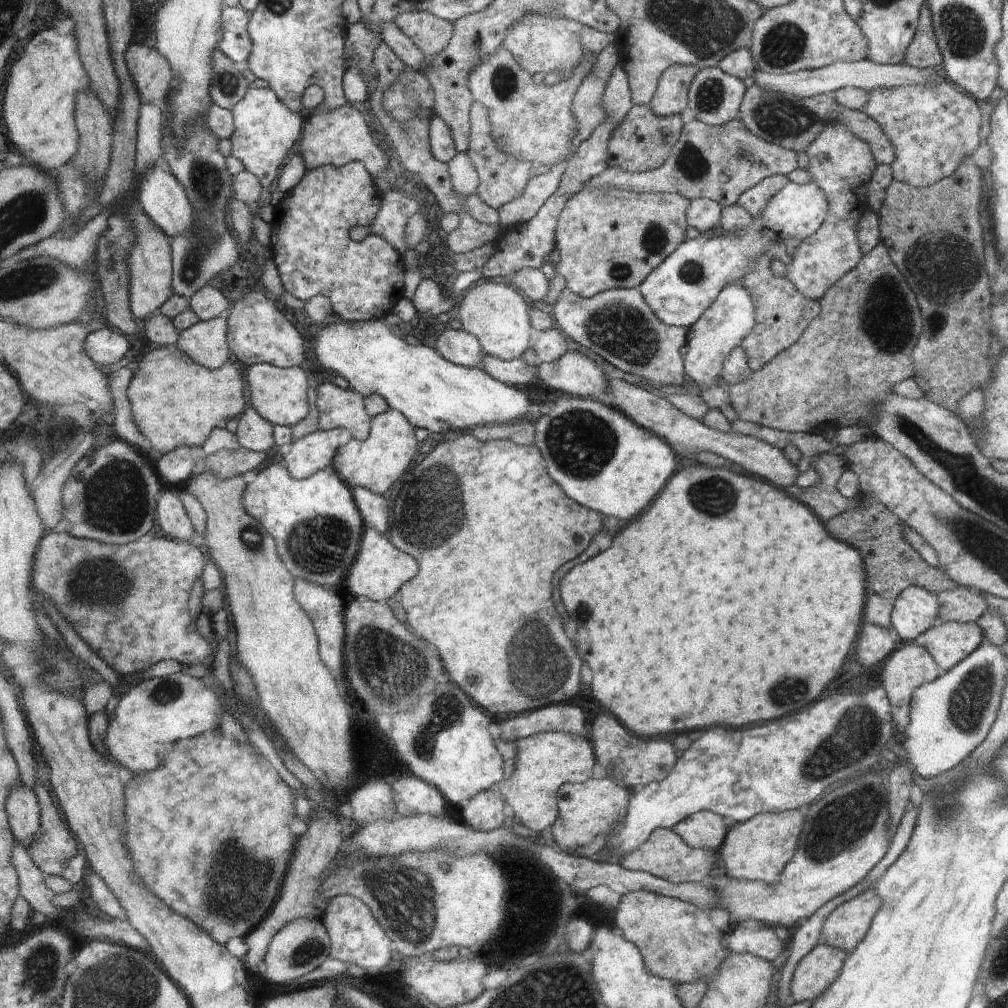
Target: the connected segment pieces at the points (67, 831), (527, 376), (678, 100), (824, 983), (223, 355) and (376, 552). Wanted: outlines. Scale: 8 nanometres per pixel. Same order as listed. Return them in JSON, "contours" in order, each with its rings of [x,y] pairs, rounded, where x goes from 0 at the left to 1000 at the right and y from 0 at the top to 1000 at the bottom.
{"contours":[[[[36,773],[34,785],[43,806],[43,825],[40,835],[30,841],[36,857],[47,867],[62,869],[65,855],[77,849],[77,831],[62,810],[50,784],[46,784],[40,773]]],[[[482,352],[479,356],[478,366],[484,370],[484,373],[495,377],[498,381],[517,385],[524,379],[528,379],[528,375],[532,374],[532,369],[534,369],[533,363],[520,359],[518,354],[501,358],[486,352]]],[[[667,63],[657,72],[653,90],[643,103],[651,115],[675,115],[681,107],[681,93],[685,93],[686,83],[694,68],[688,65]]],[[[813,934],[793,953],[787,965],[785,988],[788,994],[808,993],[831,970],[839,942]]],[[[227,314],[198,318],[194,323],[182,327],[177,345],[186,349],[196,361],[218,367],[234,358],[229,346]]],[[[365,525],[361,528],[361,534],[357,539],[356,551],[345,567],[342,587],[348,593],[362,592],[370,596],[383,596],[388,591],[394,590],[397,582],[413,569],[415,560],[409,552],[393,546],[389,537],[373,525]]]]}

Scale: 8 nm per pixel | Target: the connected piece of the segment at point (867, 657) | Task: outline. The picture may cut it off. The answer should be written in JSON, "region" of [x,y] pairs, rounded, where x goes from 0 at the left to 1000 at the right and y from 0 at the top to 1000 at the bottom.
{"region":[[[857,617],[856,626],[853,627],[853,635],[850,637],[851,645],[849,645],[855,661],[859,661],[859,663],[869,661],[869,659],[877,657],[877,653],[881,649],[887,647],[889,639],[883,631],[883,626],[881,623]]]}

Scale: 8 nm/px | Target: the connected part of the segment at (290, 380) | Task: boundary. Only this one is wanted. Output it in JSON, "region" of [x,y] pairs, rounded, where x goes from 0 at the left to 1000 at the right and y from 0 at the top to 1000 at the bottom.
{"region":[[[254,360],[244,366],[247,401],[262,417],[271,422],[289,424],[305,415],[306,373],[299,364],[280,365],[266,360]]]}

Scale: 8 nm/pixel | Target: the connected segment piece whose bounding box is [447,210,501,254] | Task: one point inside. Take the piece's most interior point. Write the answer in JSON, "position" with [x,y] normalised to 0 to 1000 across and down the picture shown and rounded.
{"position":[467,232]}

